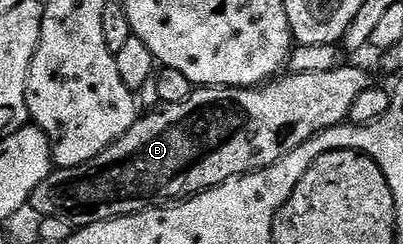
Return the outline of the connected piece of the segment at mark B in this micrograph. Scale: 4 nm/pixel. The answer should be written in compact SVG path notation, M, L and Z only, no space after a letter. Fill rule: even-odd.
M343 63L338 68L329 71L317 71L316 73L291 71L286 75L280 75L274 78L274 80L264 84L262 87L253 89L233 89L230 87L196 88L186 101L168 104L166 107L160 108L160 113L151 113L148 117L147 114L140 116L131 130L125 135L121 135L121 139L117 139L105 151L101 151L101 155L89 159L89 163L79 165L76 169L55 169L52 171L33 191L29 202L29 209L32 209L35 213L39 213L38 216L40 218L65 217L75 219L78 213L83 213L83 219L81 219L82 224L92 225L98 221L111 221L114 217L127 217L131 213L141 213L145 209L163 207L168 203L178 202L180 199L194 197L195 194L201 193L205 189L212 189L221 183L225 183L231 177L242 177L243 174L250 173L253 169L269 167L273 163L277 163L277 159L281 159L289 151L301 147L301 143L305 143L313 135L317 135L334 125L344 124L351 116L351 108L357 99L357 95L361 95L361 91L365 91L368 87L369 81L367 81L365 70L358 69L355 65L346 65L346 63Z

